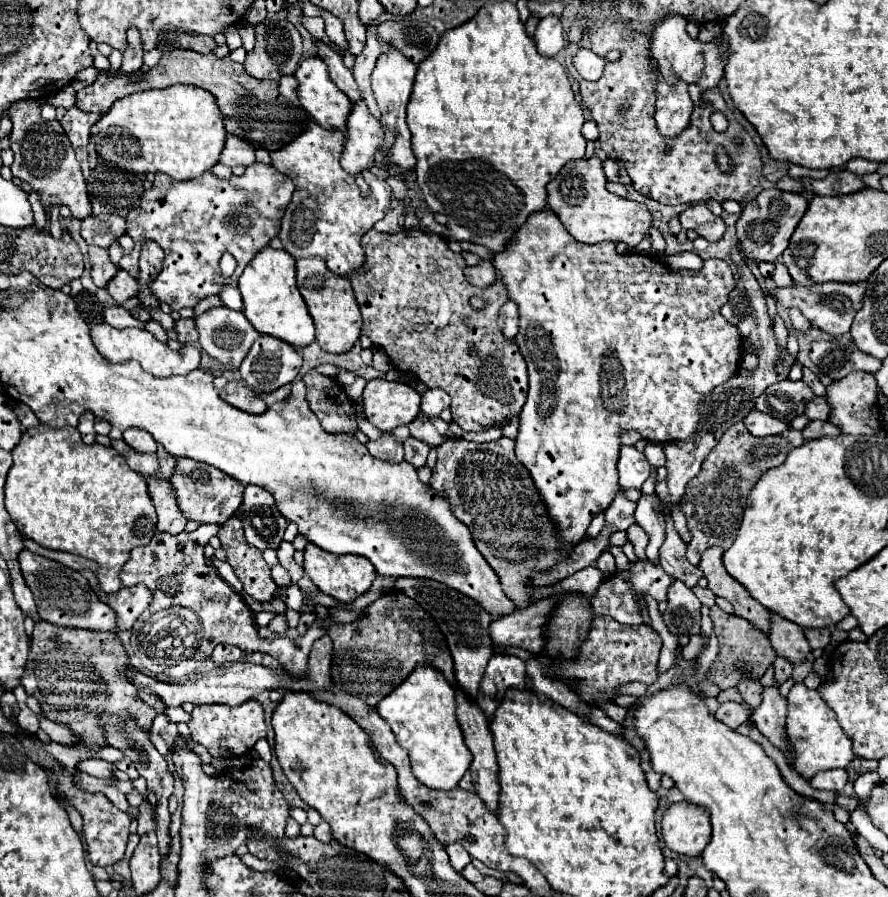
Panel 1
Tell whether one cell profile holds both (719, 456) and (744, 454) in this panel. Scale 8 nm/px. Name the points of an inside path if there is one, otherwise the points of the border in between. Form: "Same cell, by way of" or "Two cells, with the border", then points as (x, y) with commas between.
Same cell, by way of (732, 458)

